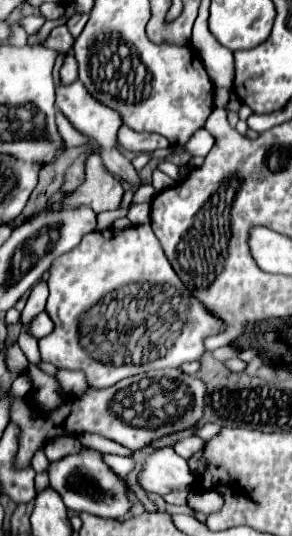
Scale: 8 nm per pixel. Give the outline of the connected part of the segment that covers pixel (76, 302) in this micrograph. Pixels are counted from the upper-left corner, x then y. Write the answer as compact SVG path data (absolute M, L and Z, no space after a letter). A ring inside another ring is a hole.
M150 225L130 227L126 231L112 227L106 231L92 231L84 235L78 247L60 255L52 263L48 289L50 297L46 303L46 311L56 327L50 335L38 341L40 357L42 361L52 363L58 369L84 371L88 383L96 389L112 387L120 379L140 375L150 369L182 367L184 363L200 361L200 357L206 351L204 339L226 331L226 323L216 313L208 311L208 307L204 307L172 271L160 247L160 241L156 239ZM110 329L118 335L124 335L128 341L110 341Z

